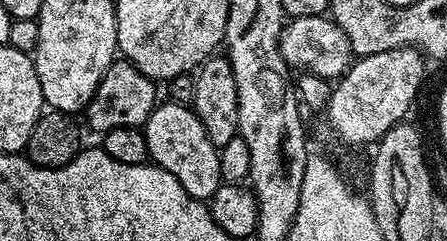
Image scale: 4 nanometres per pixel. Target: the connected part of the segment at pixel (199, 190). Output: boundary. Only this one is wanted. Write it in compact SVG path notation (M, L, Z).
M173 102L165 103L159 103L155 107L144 125L150 151L149 159L159 168L168 170L168 174L172 174L172 178L176 178L176 182L180 182L180 186L184 186L184 190L192 194L192 198L209 201L223 184L218 149L208 138L208 130L204 130L193 107Z

